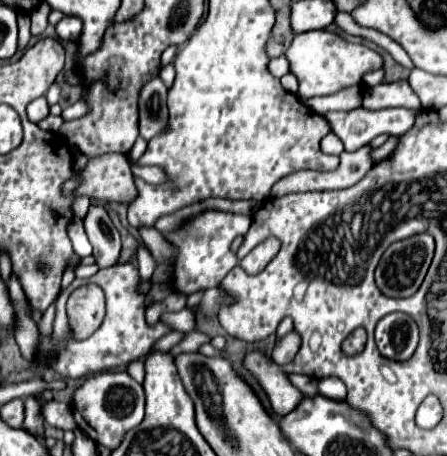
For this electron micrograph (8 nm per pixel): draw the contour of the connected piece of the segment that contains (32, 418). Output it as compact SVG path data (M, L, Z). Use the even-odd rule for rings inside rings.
M27 395L25 397L25 423L23 427L29 433L39 433L43 435L43 415L41 415L41 401L37 399L37 395Z

